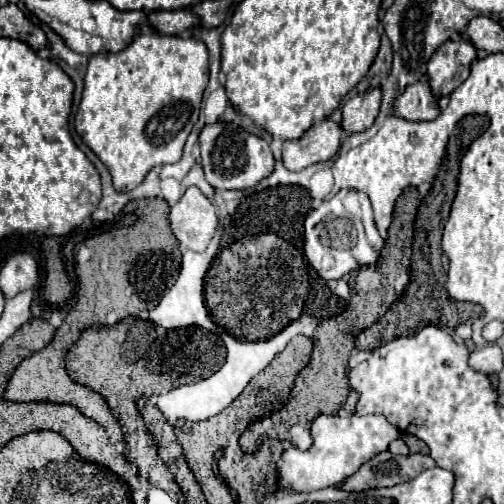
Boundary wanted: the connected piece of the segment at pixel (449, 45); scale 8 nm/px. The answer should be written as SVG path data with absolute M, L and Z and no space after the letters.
M470 39L446 41L436 49L436 53L428 61L428 77L430 87L436 99L450 95L456 87L460 87L470 73L470 65L476 59L478 49Z

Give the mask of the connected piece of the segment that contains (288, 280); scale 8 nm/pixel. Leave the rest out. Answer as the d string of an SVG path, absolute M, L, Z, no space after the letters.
M276 233L244 237L222 249L206 273L204 301L216 325L244 341L264 341L300 317L310 291L304 255Z

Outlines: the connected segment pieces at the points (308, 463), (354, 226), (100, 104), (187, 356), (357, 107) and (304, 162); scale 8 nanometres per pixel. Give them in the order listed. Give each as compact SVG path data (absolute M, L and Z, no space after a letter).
M318 415L310 427L312 447L300 451L296 447L286 449L276 461L276 487L280 493L302 493L326 487L336 487L354 475L366 461L386 451L388 445L398 439L398 429L388 423L384 415Z
M354 189L338 191L304 221L304 255L322 279L342 279L354 269L376 263L382 245L384 239L374 225L370 199Z
M140 33L120 53L98 53L88 61L84 93L76 113L76 133L110 169L116 189L128 191L144 181L146 173L164 163L176 163L182 157L186 137L200 115L202 93L208 85L208 49L202 41L178 35Z
M122 319L113 326L90 327L85 329L66 355L66 371L80 385L86 385L100 393L108 407L118 417L124 441L126 461L146 469L150 485L176 493L176 483L164 461L158 457L158 447L152 435L146 431L144 421L136 409L136 401L142 395L152 395L174 387L176 383L192 383L210 377L224 365L226 349L216 333L200 327L182 327L166 331L152 321L144 319Z
M380 87L368 89L368 91L358 93L352 99L348 99L342 107L344 131L350 135L350 133L358 133L358 131L368 129L374 123L374 119L378 117L380 101L382 101Z
M324 119L310 127L298 141L284 141L282 161L286 169L298 171L318 161L332 159L342 145L342 125L334 119Z

